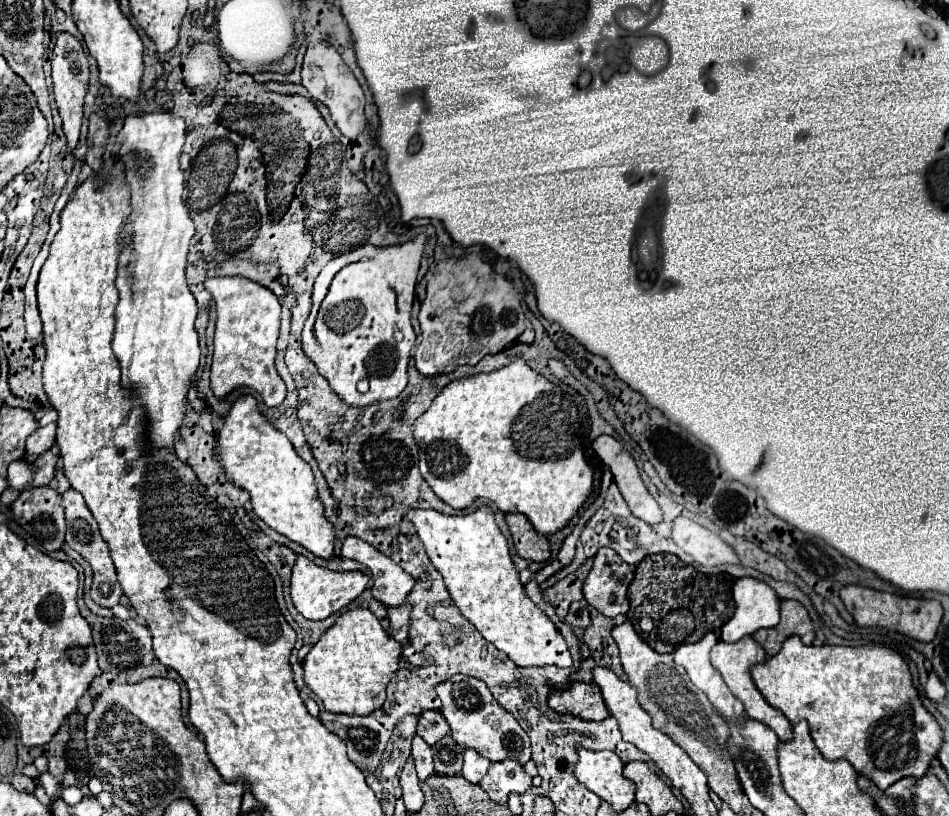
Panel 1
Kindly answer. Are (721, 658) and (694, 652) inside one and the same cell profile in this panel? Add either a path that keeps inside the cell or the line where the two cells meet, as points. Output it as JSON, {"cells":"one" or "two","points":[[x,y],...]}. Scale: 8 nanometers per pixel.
{"cells":"two","points":[[719,639],[710,652],[711,665],[714,665],[719,670],[719,673],[723,676],[723,681],[731,690],[731,693],[743,702],[744,708]]}

